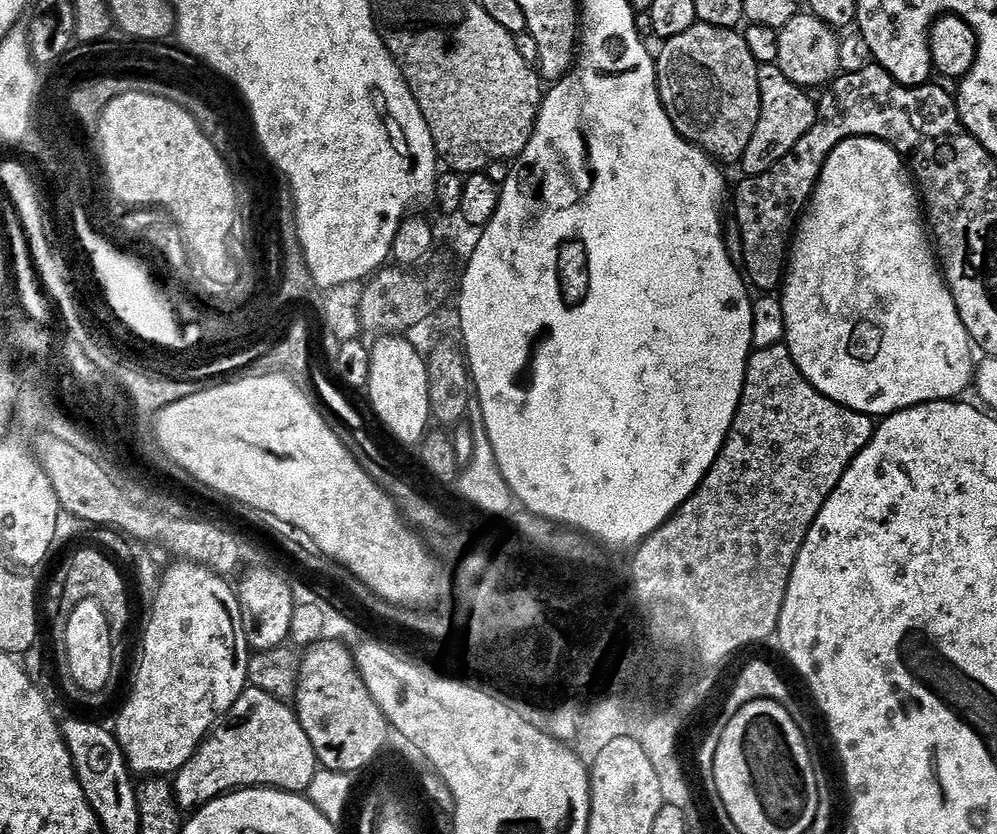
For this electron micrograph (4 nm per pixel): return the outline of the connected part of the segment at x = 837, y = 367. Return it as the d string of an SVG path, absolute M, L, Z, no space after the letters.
M869 136L850 138L842 141L826 158L812 198L804 209L792 237L790 255L786 260L786 271L782 281L782 299L786 314L784 338L798 370L822 395L850 410L873 418L883 418L919 404L963 397L963 392L973 387L974 345L968 339L966 326L962 326L958 306L954 302L952 291L948 289L948 281L945 280L941 265L938 263L937 253L930 243L926 220L922 215L922 201L913 177L906 167L906 161L886 142Z

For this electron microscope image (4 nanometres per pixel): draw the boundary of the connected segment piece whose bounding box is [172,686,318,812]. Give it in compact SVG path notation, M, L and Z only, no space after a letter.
M249 686L244 689L238 702L234 702L222 723L212 729L204 743L196 749L196 753L175 773L172 792L183 811L193 812L204 804L209 804L211 800L217 800L227 792L241 788L277 788L283 792L307 793L317 769L314 746L310 746L310 738L306 738L306 730L302 730L295 711L285 701L264 693L262 689Z

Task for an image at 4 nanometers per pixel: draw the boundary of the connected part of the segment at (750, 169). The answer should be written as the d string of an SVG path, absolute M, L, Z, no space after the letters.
M779 64L760 65L760 113L758 126L754 126L754 138L750 138L750 146L746 146L746 154L739 163L739 167L744 168L744 176L757 176L770 170L774 162L782 162L782 158L786 158L802 139L802 134L814 126L817 101L808 96L811 95L805 89L782 74Z

